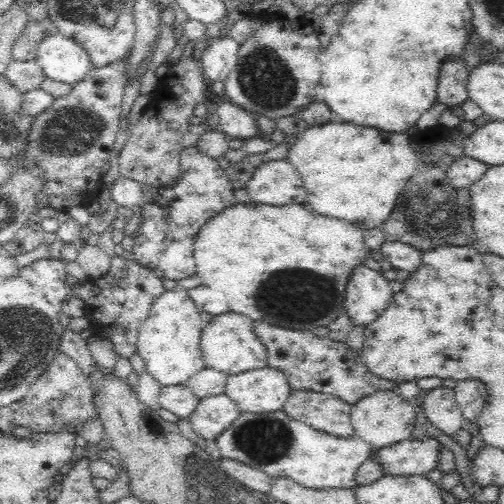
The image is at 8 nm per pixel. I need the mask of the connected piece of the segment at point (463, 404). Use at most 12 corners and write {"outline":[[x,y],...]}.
{"outline":[[458,381],[453,393],[464,420],[478,423],[486,385]]}

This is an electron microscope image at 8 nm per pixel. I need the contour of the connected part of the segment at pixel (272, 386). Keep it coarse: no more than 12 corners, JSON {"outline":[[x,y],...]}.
{"outline":[[270,366],[228,375],[240,412],[279,411],[291,391]]}

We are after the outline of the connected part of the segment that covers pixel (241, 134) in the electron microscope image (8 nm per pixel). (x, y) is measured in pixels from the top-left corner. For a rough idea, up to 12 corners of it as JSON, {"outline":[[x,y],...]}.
{"outline":[[222,99],[213,126],[229,139],[260,134],[255,116]]}

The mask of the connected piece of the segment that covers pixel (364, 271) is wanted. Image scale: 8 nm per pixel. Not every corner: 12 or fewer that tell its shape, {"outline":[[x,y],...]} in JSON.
{"outline":[[364,265],[347,282],[344,310],[353,327],[367,327],[394,292]]}

